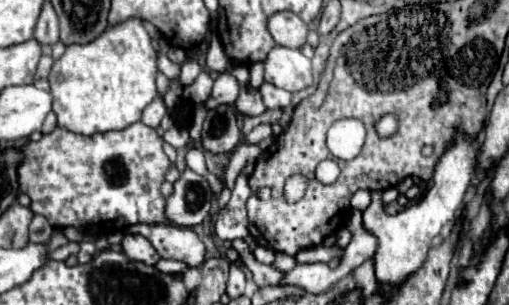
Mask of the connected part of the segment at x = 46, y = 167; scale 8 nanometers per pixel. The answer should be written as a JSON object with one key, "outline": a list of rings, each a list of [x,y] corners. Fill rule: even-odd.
{"outline":[[[134,123],[122,131],[106,131],[90,137],[56,127],[52,133],[42,135],[40,141],[24,143],[18,151],[22,153],[22,161],[18,165],[20,189],[30,197],[30,209],[38,215],[44,215],[54,229],[82,229],[86,225],[116,225],[124,229],[136,223],[166,221],[160,185],[164,183],[164,175],[172,167],[172,161],[166,157],[156,129],[144,123]]]}

